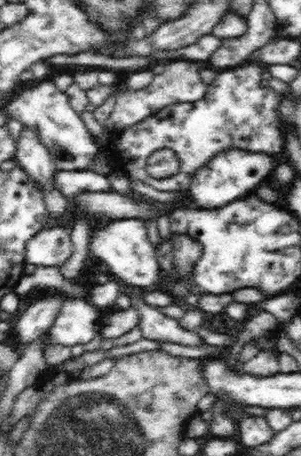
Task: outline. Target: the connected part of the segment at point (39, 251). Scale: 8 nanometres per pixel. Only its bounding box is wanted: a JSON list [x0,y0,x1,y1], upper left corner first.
[25,226,74,266]

